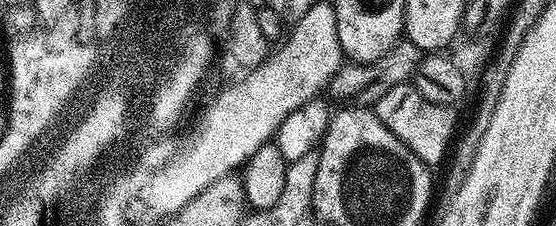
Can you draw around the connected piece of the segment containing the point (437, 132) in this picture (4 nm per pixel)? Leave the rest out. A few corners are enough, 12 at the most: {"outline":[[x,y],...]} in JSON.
{"outline":[[412,82],[387,89],[379,121],[427,165],[446,162],[452,106]]}

